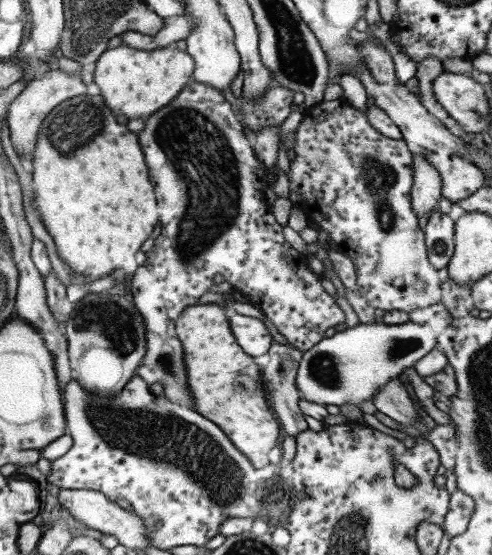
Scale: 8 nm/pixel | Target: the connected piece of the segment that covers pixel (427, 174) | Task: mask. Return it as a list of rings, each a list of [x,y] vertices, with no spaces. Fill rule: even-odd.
[[[412,163],[414,182],[410,191],[413,212],[422,218],[433,210],[442,198],[441,176],[430,163]]]

